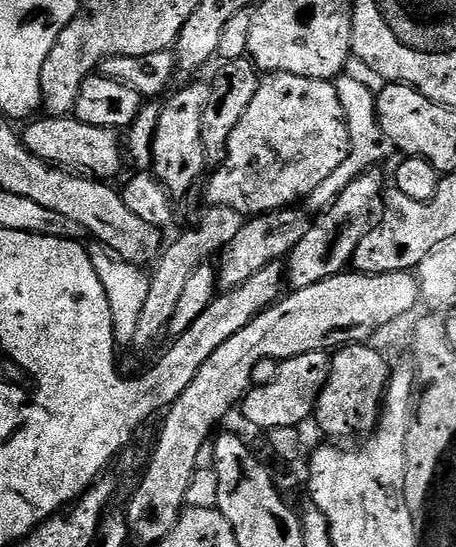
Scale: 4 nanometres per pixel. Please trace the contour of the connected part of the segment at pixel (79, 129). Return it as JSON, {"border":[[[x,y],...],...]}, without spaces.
{"border":[[[74,117],[39,118],[32,118],[26,124],[28,127],[22,128],[21,131],[22,141],[29,153],[41,157],[46,163],[54,163],[56,167],[70,169],[76,173],[90,173],[100,181],[110,180],[110,175],[118,173],[119,166],[123,163],[124,152],[121,150],[120,136],[118,139],[115,136],[118,134],[112,128],[85,125]]]}

